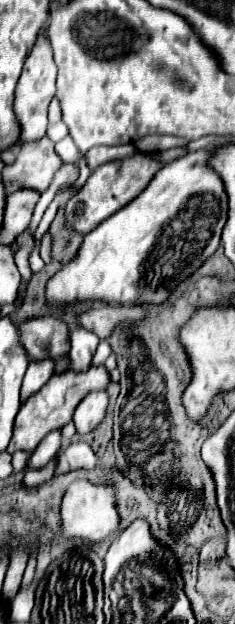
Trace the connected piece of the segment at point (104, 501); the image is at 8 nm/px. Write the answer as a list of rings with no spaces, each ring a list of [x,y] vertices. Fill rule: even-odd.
[[[74,481],[66,489],[66,495],[62,499],[60,523],[62,523],[62,537],[68,541],[78,539],[78,541],[84,541],[88,545],[94,545],[94,543],[104,541],[106,537],[114,535],[120,527],[120,515],[116,509],[114,485],[112,483],[94,485],[90,481]]]

